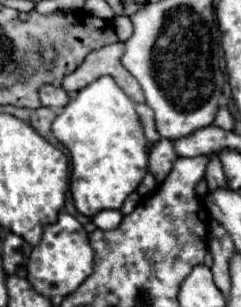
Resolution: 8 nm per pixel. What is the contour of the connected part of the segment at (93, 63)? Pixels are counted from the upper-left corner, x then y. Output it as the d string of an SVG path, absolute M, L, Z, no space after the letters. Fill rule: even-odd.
M116 42L90 52L84 58L84 62L64 78L62 88L66 92L78 92L86 88L90 82L108 74L134 102L144 102L144 94L142 94L142 88L138 86L138 80L120 62L122 54L124 54L124 42Z

